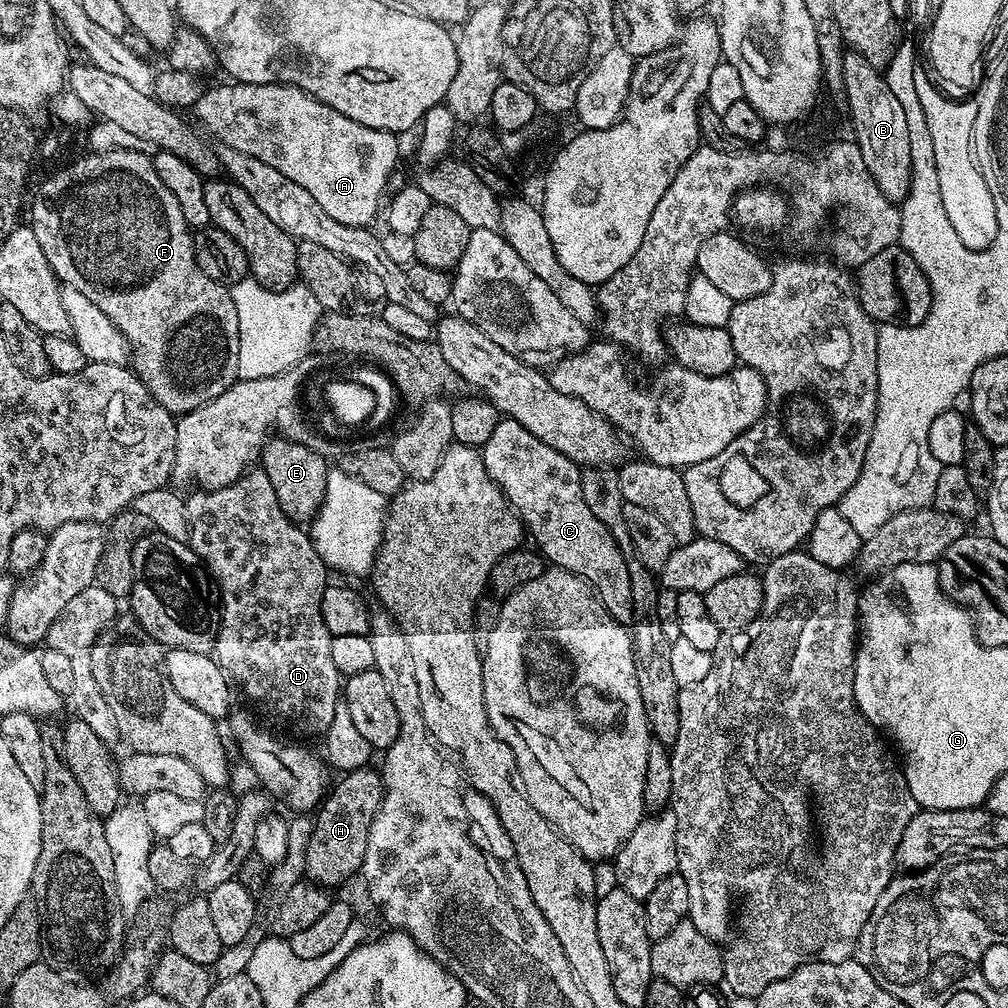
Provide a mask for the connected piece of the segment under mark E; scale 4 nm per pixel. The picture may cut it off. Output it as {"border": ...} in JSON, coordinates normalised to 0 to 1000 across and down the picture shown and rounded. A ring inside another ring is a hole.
{"border":[[[277,431],[263,437],[256,456],[264,474],[268,474],[268,482],[272,482],[276,502],[280,502],[280,506],[290,516],[295,518],[309,517],[316,508],[317,503],[321,501],[326,457],[315,451],[305,440],[283,437]]]}

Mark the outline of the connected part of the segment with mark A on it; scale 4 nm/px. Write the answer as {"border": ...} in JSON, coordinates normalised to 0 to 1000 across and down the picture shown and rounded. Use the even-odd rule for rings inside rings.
{"border":[[[225,82],[215,87],[203,86],[194,99],[192,112],[202,122],[203,132],[206,130],[208,134],[215,135],[218,143],[240,149],[240,153],[252,153],[256,161],[264,161],[264,165],[270,165],[288,177],[288,181],[300,185],[300,188],[304,188],[304,192],[308,192],[308,196],[312,196],[312,200],[315,200],[315,204],[319,204],[331,220],[339,220],[348,226],[359,226],[370,221],[368,218],[376,206],[378,209],[379,199],[386,189],[385,178],[397,155],[394,132],[359,125],[359,121],[351,121],[343,117],[343,113],[335,113],[335,109],[323,105],[313,95],[290,83]]]}

